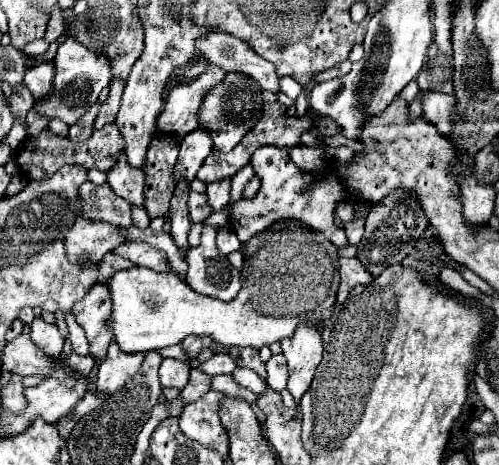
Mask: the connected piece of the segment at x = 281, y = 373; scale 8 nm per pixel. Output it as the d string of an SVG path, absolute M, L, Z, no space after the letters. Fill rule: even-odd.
M282 354L278 356L272 356L268 362L266 362L266 370L268 370L268 386L272 390L284 390L286 388L286 382L288 382L288 368L286 368L286 358Z

